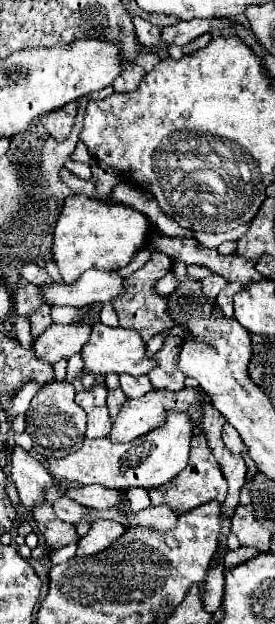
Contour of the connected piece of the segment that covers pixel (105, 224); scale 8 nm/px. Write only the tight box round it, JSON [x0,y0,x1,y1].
[52,196,156,282]

